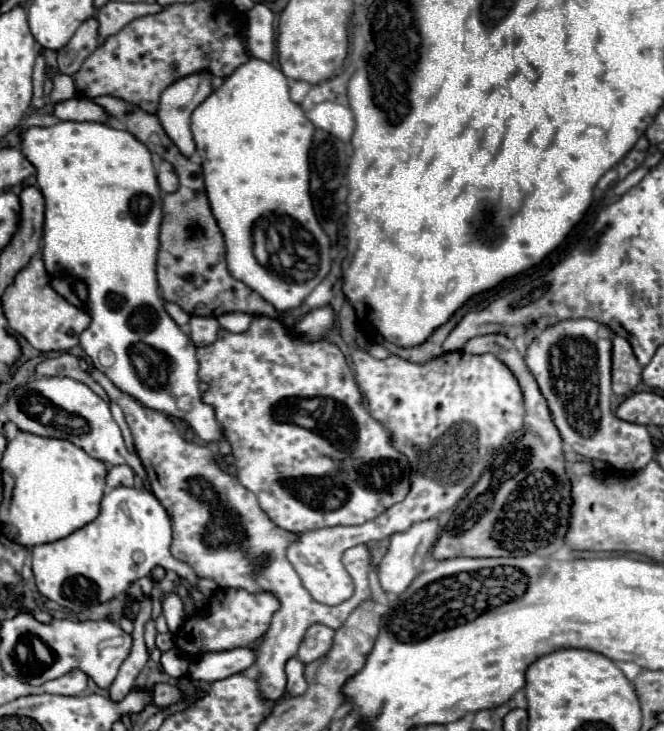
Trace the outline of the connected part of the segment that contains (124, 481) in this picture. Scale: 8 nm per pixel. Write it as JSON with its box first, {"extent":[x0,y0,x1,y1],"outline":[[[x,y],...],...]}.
{"extent":[105,465,135,487],"outline":[[[115,465],[115,467],[109,469],[105,481],[107,481],[109,487],[117,487],[117,485],[131,487],[135,483],[135,473],[129,465]]]}

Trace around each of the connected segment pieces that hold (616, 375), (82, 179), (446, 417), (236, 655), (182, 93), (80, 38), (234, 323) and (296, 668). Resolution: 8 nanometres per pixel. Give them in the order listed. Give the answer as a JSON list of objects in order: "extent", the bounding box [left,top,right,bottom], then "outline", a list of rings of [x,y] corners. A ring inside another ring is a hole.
[{"extent":[613,337,641,395],"outline":[[[625,337],[613,339],[613,393],[629,395],[641,383],[641,365]]]},{"extent":[23,121,223,443],"outline":[[[61,121],[53,127],[29,127],[23,131],[23,153],[25,157],[35,165],[37,169],[37,185],[45,197],[45,225],[43,225],[43,263],[45,263],[45,269],[51,277],[51,287],[63,295],[71,305],[77,305],[77,307],[85,307],[85,311],[89,313],[91,311],[91,325],[87,327],[87,331],[81,333],[81,347],[83,351],[91,357],[93,365],[105,373],[113,383],[117,383],[117,387],[121,387],[121,391],[129,391],[129,395],[133,395],[135,399],[141,399],[141,405],[145,407],[153,407],[157,411],[163,411],[167,415],[173,415],[173,417],[181,417],[185,419],[195,431],[197,435],[205,441],[205,443],[217,443],[221,437],[223,437],[223,431],[215,419],[215,413],[213,413],[213,407],[201,403],[201,391],[199,391],[199,377],[197,377],[197,371],[199,371],[199,361],[195,357],[195,343],[189,341],[189,335],[183,333],[177,323],[167,315],[167,311],[163,309],[165,301],[161,299],[159,295],[159,287],[157,287],[157,273],[155,273],[155,261],[157,261],[157,247],[159,247],[159,225],[161,225],[161,191],[159,191],[159,185],[157,185],[157,177],[155,177],[155,169],[153,169],[153,163],[151,163],[151,153],[149,149],[137,141],[133,135],[129,135],[127,131],[119,131],[119,129],[113,129],[113,127],[107,127],[105,123],[75,123],[75,121]],[[77,283],[85,283],[87,289],[91,291],[91,309],[89,309],[89,299],[87,301],[81,301],[77,297],[77,293],[73,291]],[[103,351],[111,351],[113,353],[113,363],[111,365],[103,365],[99,361],[99,355]],[[179,397],[191,397],[191,409],[189,411],[183,411],[179,409],[177,401]]]},{"extent":[287,349,523,605],"outline":[[[355,349],[353,353],[355,363],[355,379],[357,385],[367,399],[369,413],[385,423],[385,427],[393,435],[393,445],[409,455],[409,461],[413,463],[413,487],[403,503],[397,503],[397,507],[387,509],[377,519],[371,519],[365,525],[353,525],[353,527],[323,527],[307,533],[299,533],[295,541],[287,547],[287,559],[299,573],[305,589],[311,593],[311,597],[325,605],[337,605],[343,603],[353,595],[353,581],[349,579],[349,573],[341,565],[341,555],[357,545],[367,545],[373,541],[389,539],[393,533],[407,531],[413,523],[427,521],[437,517],[439,513],[445,513],[453,509],[463,495],[471,489],[471,485],[477,483],[493,455],[501,449],[503,441],[523,429],[523,391],[519,387],[517,377],[511,373],[511,369],[499,361],[495,355],[467,355],[463,351],[457,353],[445,353],[443,357],[429,361],[425,365],[415,365],[399,355],[389,355],[387,359],[373,359],[363,349]]]},{"extent":[189,647,255,683],"outline":[[[249,647],[207,653],[191,665],[189,677],[197,683],[213,683],[213,681],[221,681],[231,675],[237,675],[237,673],[243,673],[253,663],[255,663],[255,653]]]},{"extent":[157,71,213,157],"outline":[[[201,71],[201,73],[193,73],[187,75],[183,79],[179,79],[177,83],[169,85],[161,99],[159,99],[159,109],[157,109],[157,117],[165,129],[165,133],[169,135],[169,139],[177,145],[177,149],[185,155],[191,157],[195,151],[195,141],[191,135],[191,113],[213,93],[213,75],[209,71]]]},{"extent":[57,19,97,75],"outline":[[[87,19],[73,39],[59,51],[57,55],[57,73],[61,75],[75,75],[83,61],[97,49],[97,21]]]},{"extent":[219,313,251,333],"outline":[[[225,313],[219,317],[219,325],[227,331],[233,331],[233,333],[241,333],[249,327],[251,323],[251,315],[245,315],[245,313]]]},{"extent":[287,659,307,695],"outline":[[[289,659],[287,663],[287,695],[301,695],[307,687],[303,677],[303,663],[299,659]]]}]

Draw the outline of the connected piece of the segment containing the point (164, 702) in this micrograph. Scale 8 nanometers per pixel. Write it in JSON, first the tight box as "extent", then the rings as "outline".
{"extent":[153,685,185,707],"outline":[[[153,685],[153,699],[157,705],[167,707],[173,703],[179,703],[181,699],[185,699],[185,693],[177,687],[177,685]]]}

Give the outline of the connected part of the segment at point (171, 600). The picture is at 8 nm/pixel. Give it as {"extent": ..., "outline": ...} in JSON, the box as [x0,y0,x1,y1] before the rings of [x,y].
{"extent":[163,593,185,633],"outline":[[[171,593],[171,595],[163,601],[163,615],[165,615],[165,619],[167,619],[169,631],[171,631],[171,633],[177,633],[179,627],[183,625],[183,621],[185,621],[185,613],[183,613],[183,603],[181,603],[181,599],[179,599],[175,593]]]}

